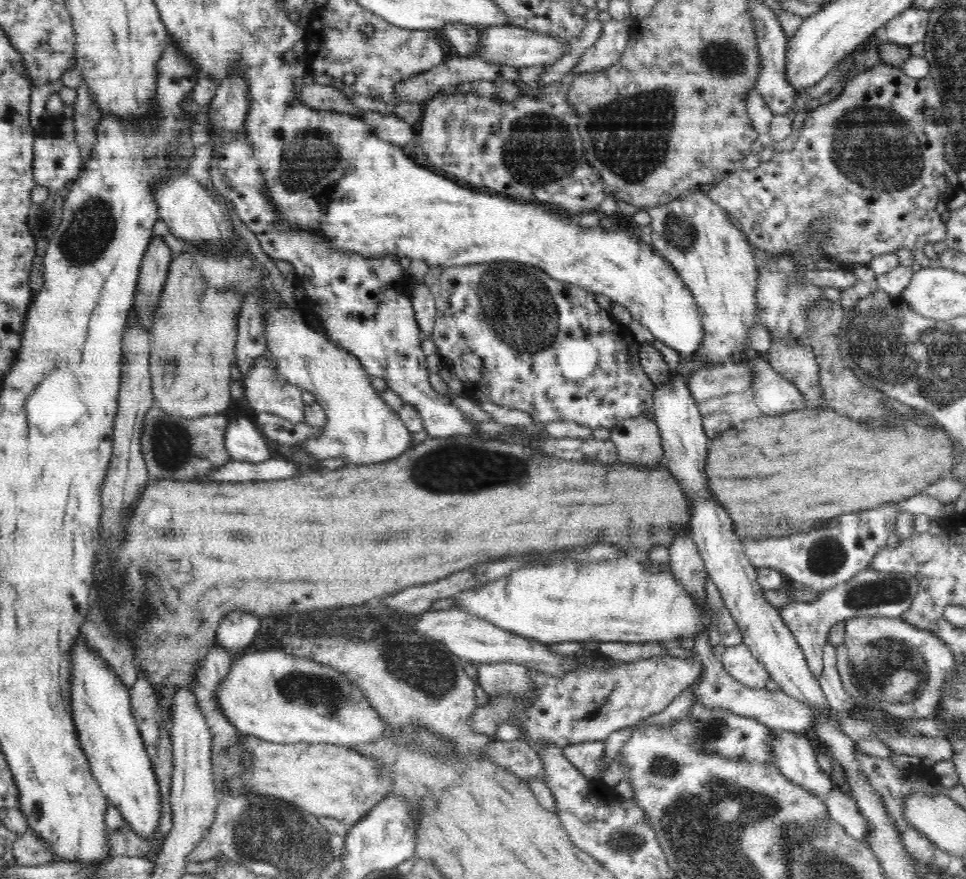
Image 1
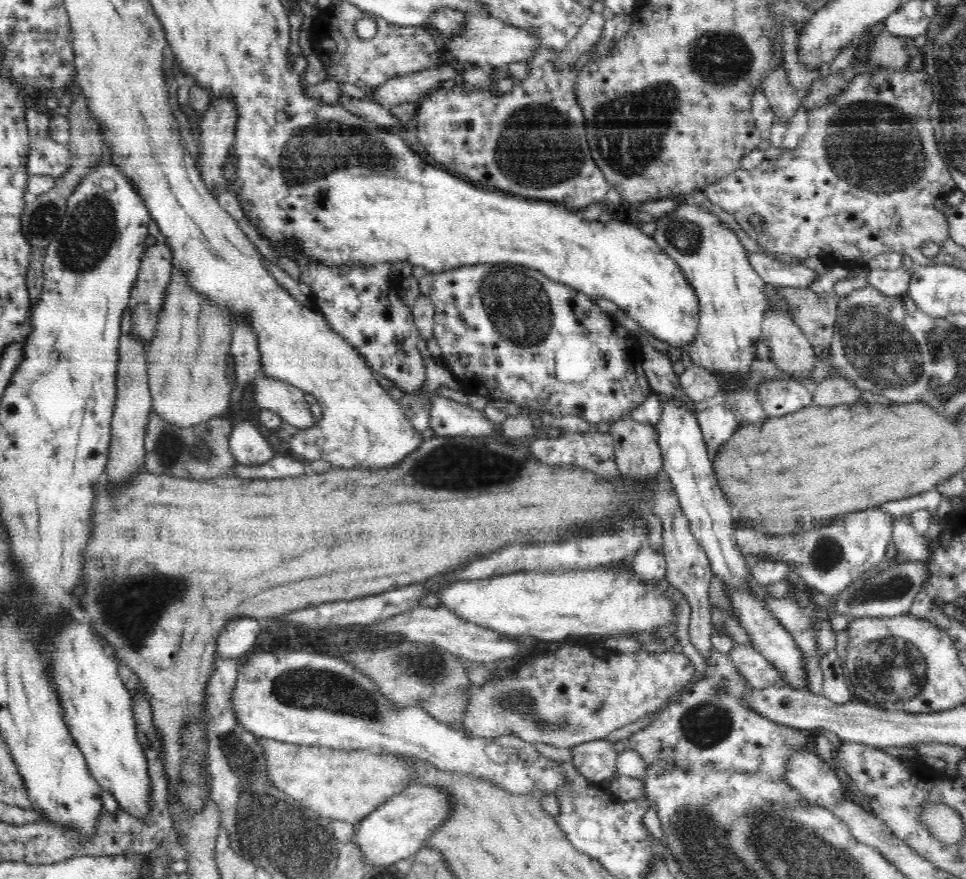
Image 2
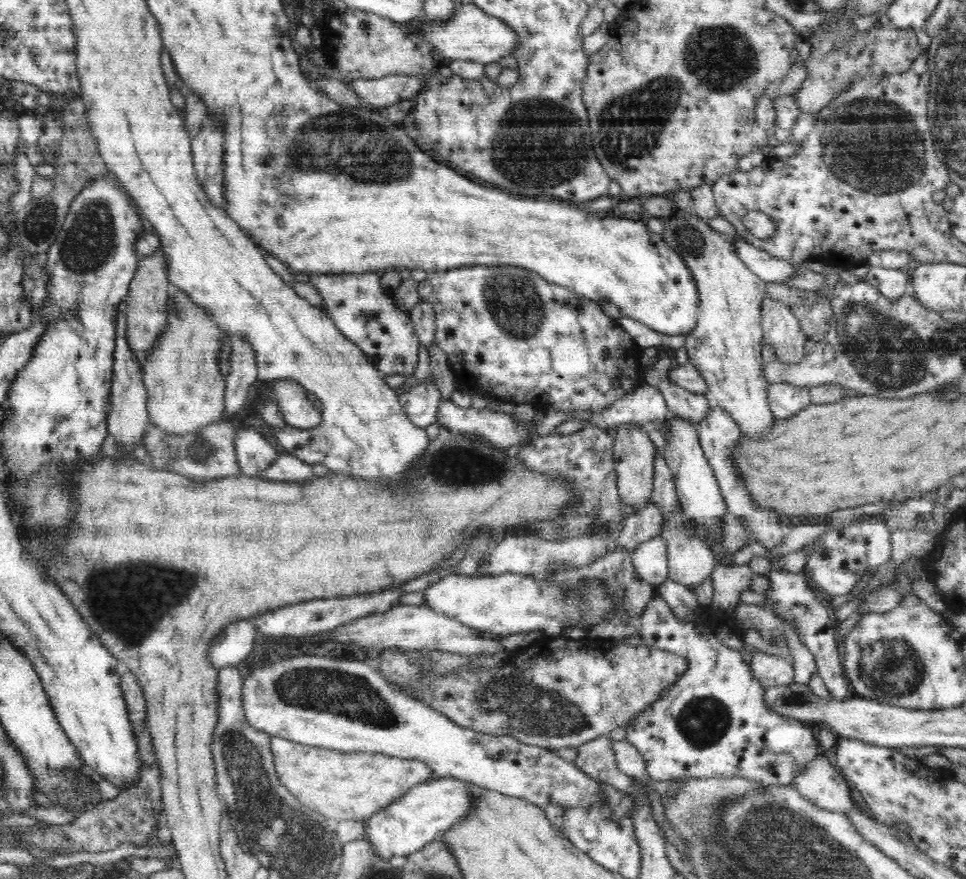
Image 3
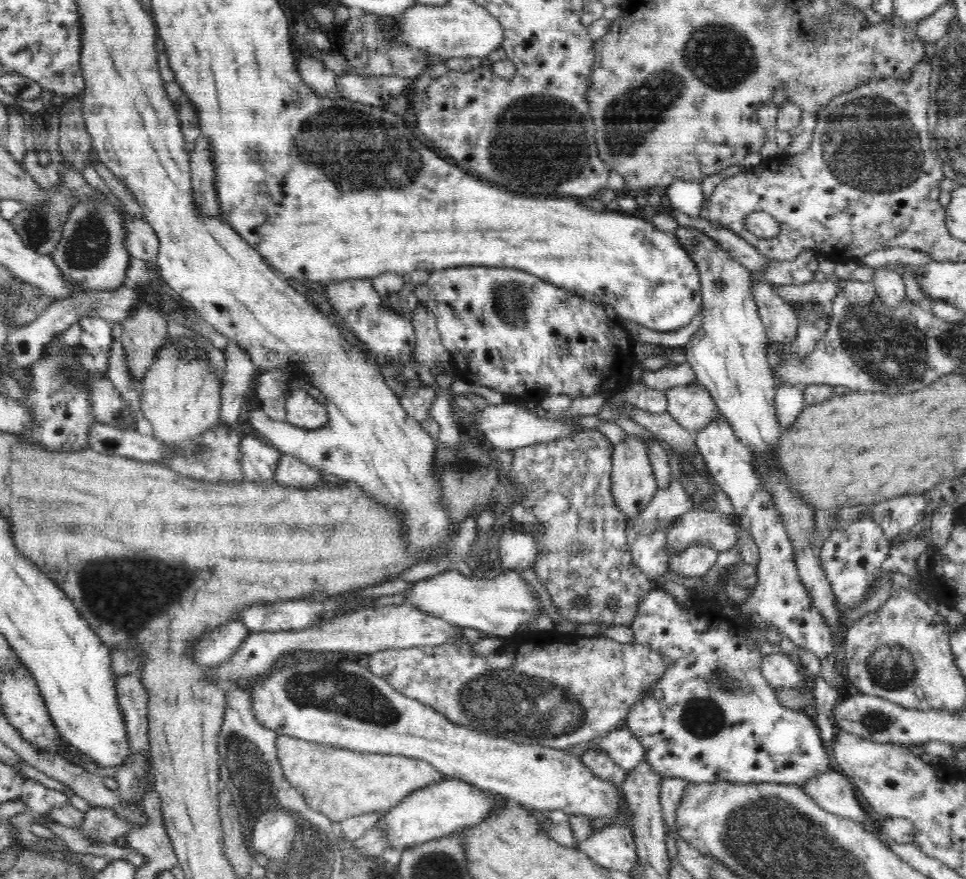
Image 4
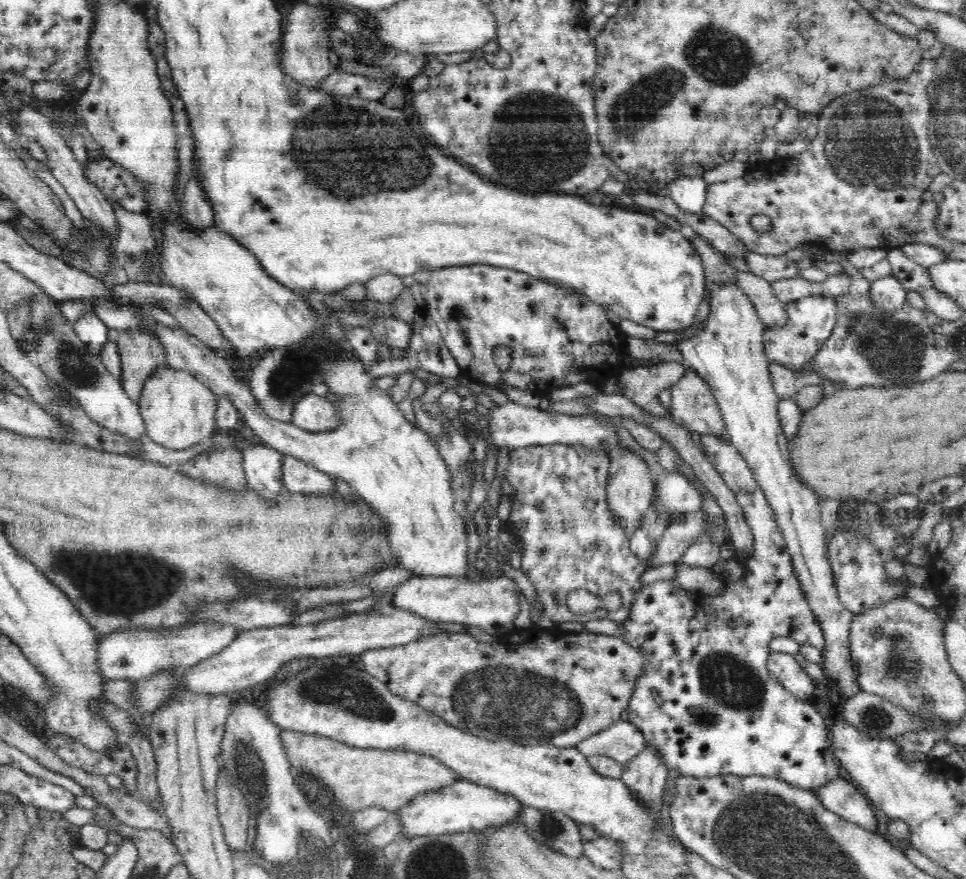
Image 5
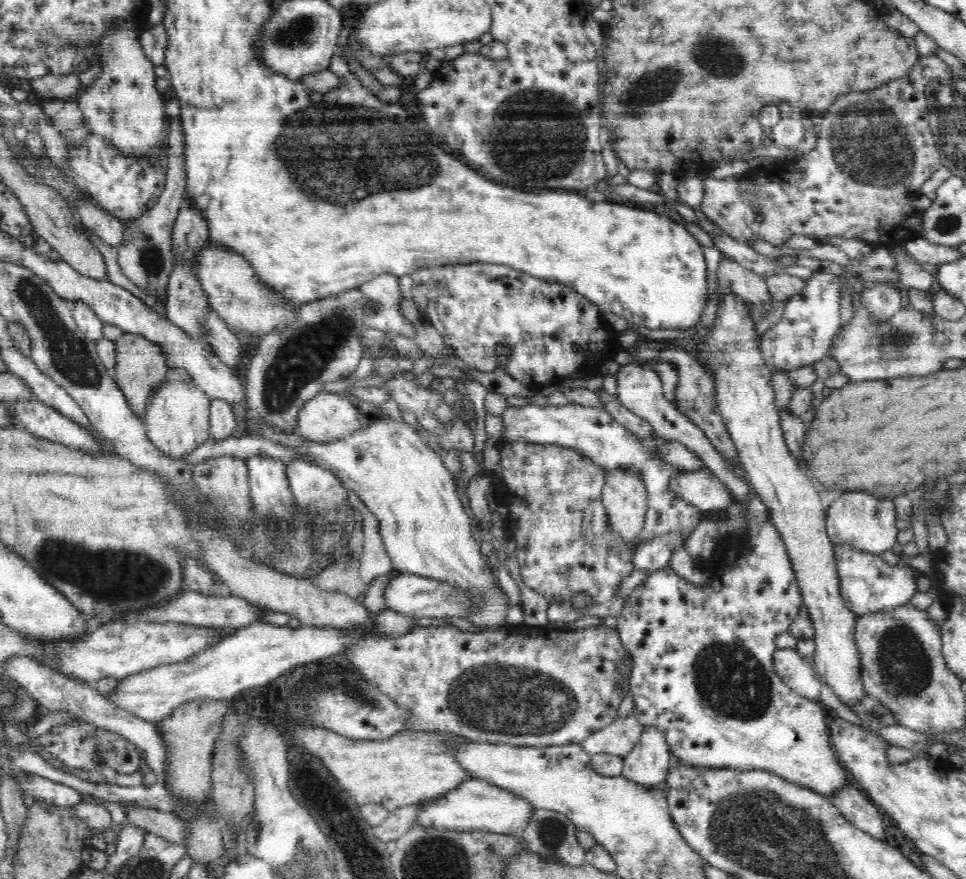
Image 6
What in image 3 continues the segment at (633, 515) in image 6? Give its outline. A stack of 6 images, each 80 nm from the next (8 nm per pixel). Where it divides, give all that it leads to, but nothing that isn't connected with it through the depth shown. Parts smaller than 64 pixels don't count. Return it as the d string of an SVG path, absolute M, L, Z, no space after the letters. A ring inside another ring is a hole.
M632 423L618 424L617 435L614 438L613 455L614 468L617 474L617 491L622 500L628 500L630 508L640 509L650 498L653 490L654 459L660 453L646 431L639 429Z

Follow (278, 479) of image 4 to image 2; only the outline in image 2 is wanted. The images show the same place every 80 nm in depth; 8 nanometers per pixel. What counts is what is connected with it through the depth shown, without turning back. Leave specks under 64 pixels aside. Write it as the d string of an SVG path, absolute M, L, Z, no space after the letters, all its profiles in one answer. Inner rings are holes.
M274 456L257 466L234 464L232 476L244 479L282 479L299 477L309 473L308 464L294 460L290 456Z

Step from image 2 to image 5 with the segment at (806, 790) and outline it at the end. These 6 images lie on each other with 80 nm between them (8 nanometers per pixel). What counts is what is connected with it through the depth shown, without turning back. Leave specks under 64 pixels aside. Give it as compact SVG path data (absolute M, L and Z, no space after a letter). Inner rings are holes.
M845 775L828 782L813 791L820 803L828 810L840 815L848 823L854 823L876 833L876 813L868 799Z

